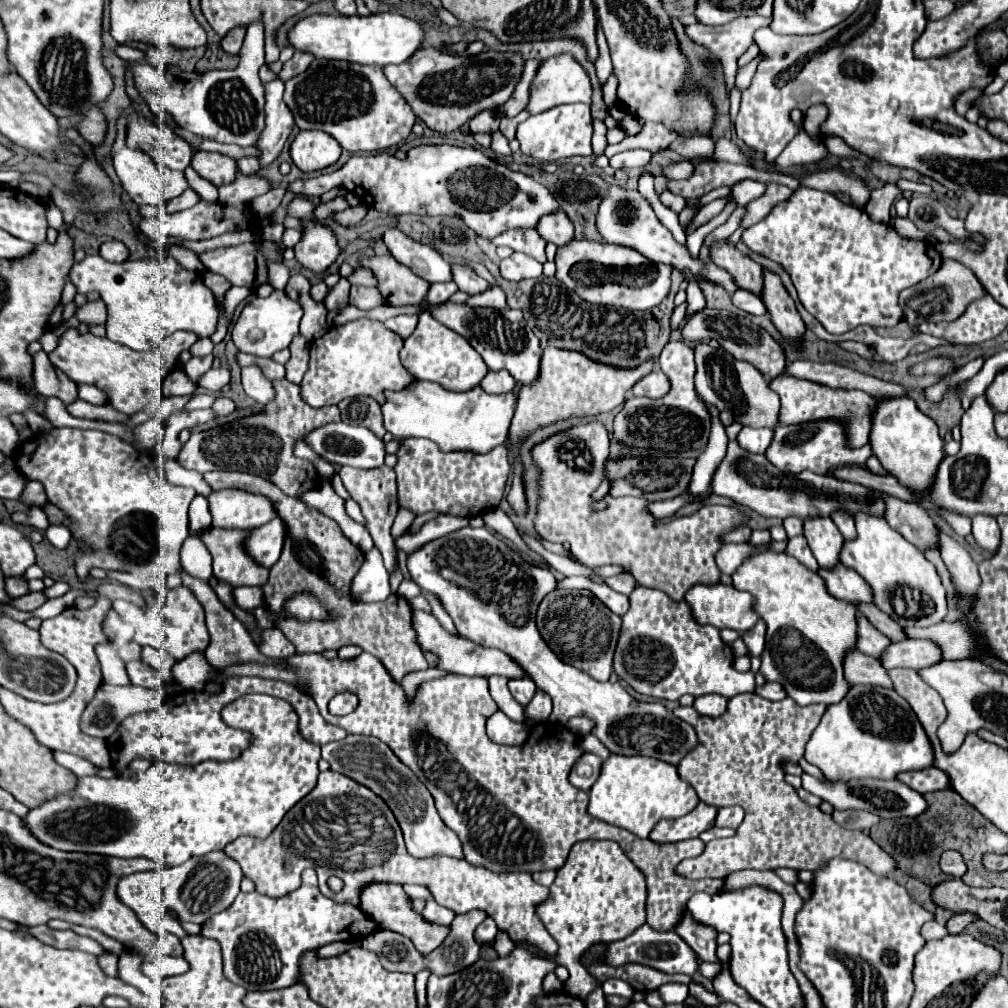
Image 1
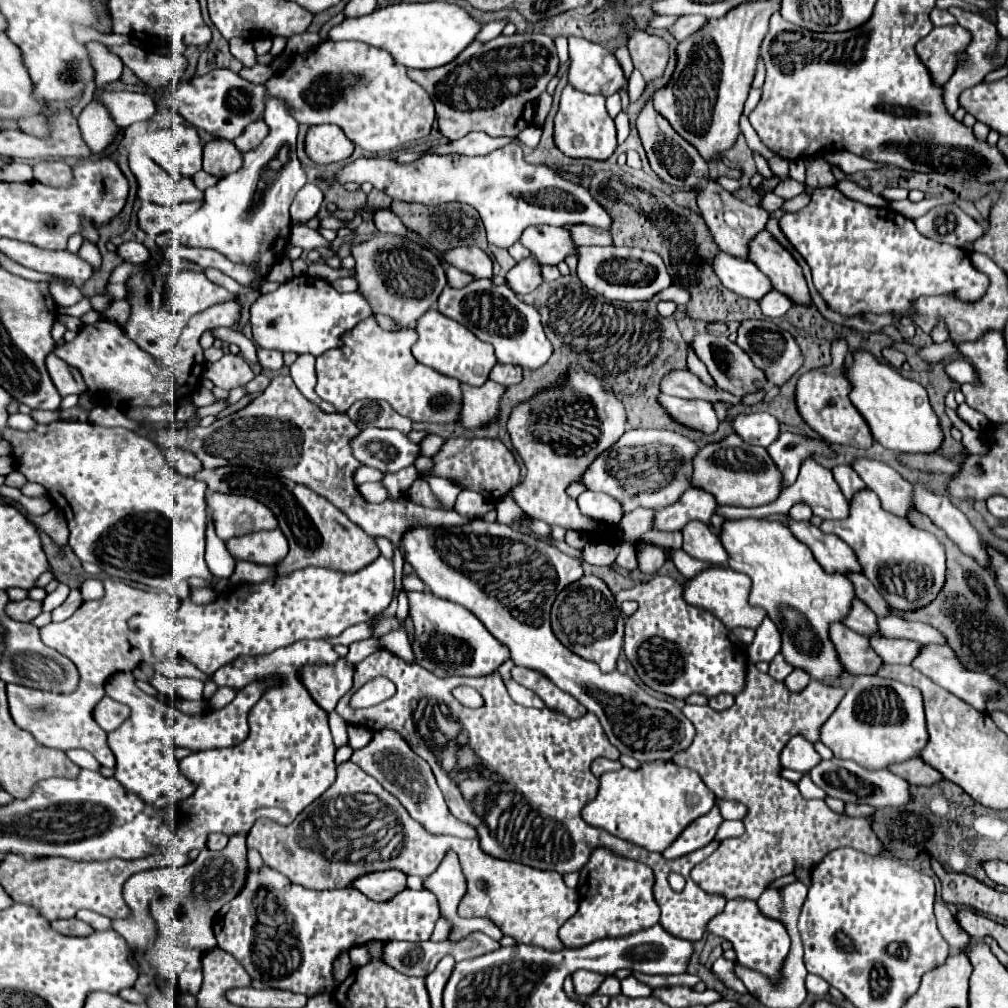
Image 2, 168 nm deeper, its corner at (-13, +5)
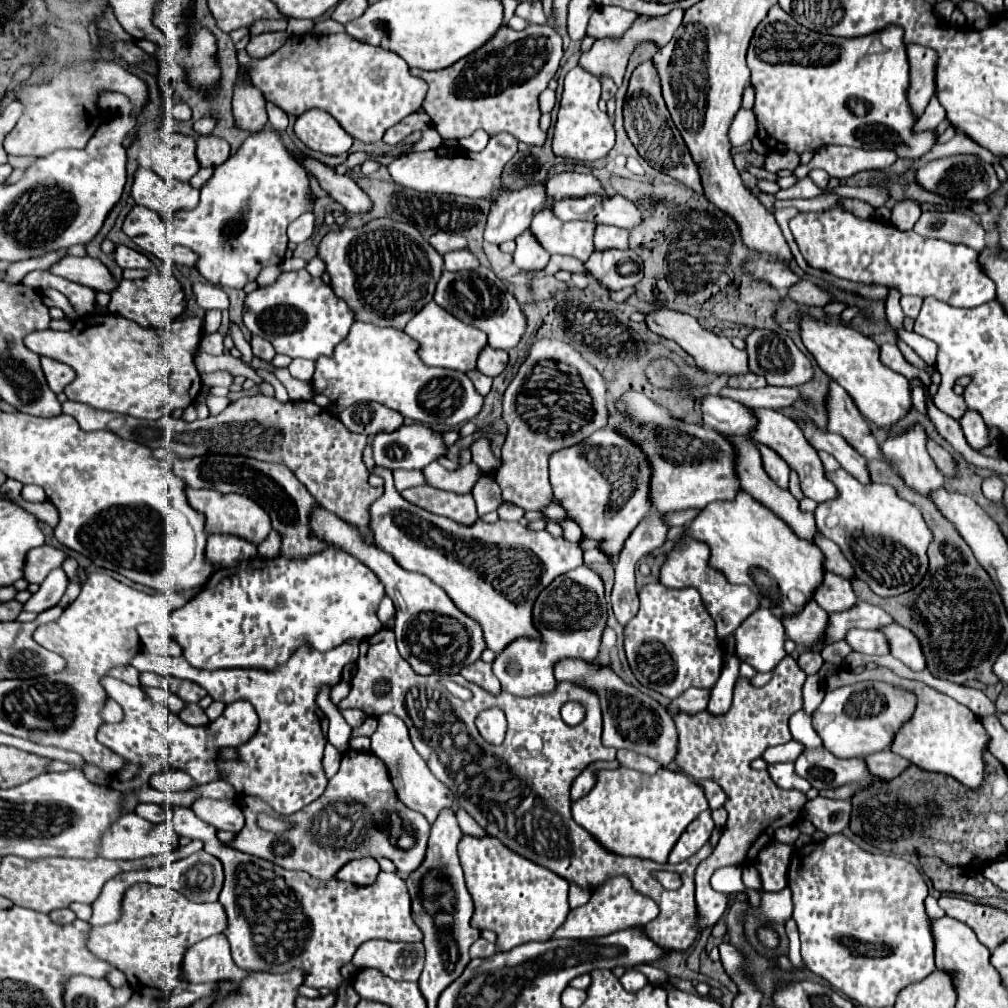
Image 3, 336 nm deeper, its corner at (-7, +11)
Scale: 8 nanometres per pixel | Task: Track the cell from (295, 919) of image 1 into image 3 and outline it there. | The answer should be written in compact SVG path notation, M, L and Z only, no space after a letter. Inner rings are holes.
M165 805L171 813L171 827L177 835L203 841L203 849L221 859L225 867L225 887L219 895L219 903L227 913L227 929L223 935L229 939L233 961L247 971L269 971L269 973L287 973L301 969L305 973L305 985L313 989L329 987L331 991L339 989L343 977L339 969L351 961L355 949L369 939L387 939L387 941L421 941L423 931L411 917L411 897L407 893L405 881L397 873L385 873L377 877L377 883L371 887L357 887L353 883L343 883L339 879L319 881L303 871L287 871L271 861L265 861L255 855L247 855L219 841L217 829L195 817L191 809Z

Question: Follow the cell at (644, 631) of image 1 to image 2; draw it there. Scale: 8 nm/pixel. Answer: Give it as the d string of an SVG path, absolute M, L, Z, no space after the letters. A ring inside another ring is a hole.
M655 575L655 577L651 577L647 583L639 583L639 585L635 585L633 589L627 589L627 591L621 591L619 595L617 595L619 599L633 599L633 601L637 601L639 603L639 609L627 619L627 623L625 623L625 643L623 643L623 651L625 651L625 655L627 655L627 659L631 661L631 665L635 667L635 671L637 671L637 675L641 677L641 681L645 683L645 685L649 685L653 691L657 691L657 693L665 693L665 695L669 695L669 697L675 697L675 699L687 699L691 693L701 693L701 695L705 695L705 697L715 697L715 695L719 695L719 693L729 693L729 695L737 695L739 691L743 691L743 685L745 685L745 675L747 675L747 647L745 645L741 645L741 641L713 615L713 613L709 613L709 611L705 611L705 609L699 609L699 607L693 607L693 605L689 605L689 603L685 603L685 599L683 599L683 591L681 591L681 583L677 583L675 579L671 579L671 577L663 577L663 575Z

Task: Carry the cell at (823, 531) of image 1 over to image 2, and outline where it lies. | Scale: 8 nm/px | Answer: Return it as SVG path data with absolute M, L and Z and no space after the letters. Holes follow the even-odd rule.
M811 457L805 459L801 463L801 471L799 471L799 477L797 481L783 489L781 495L765 505L765 507L753 507L753 509L745 509L745 507L717 507L715 515L721 515L725 519L741 519L741 517L767 517L767 515L775 515L775 513L787 513L795 503L807 503L815 515L819 515L821 519L845 519L849 515L849 501L845 499L845 495L841 493L837 481L833 479L833 473L829 469L825 469L823 465L819 465L817 461L813 461Z

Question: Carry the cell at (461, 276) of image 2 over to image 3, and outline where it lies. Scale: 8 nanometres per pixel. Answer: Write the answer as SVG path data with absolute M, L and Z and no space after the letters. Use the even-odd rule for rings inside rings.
M453 251L443 255L447 271L471 271L479 265L477 257L471 251Z

